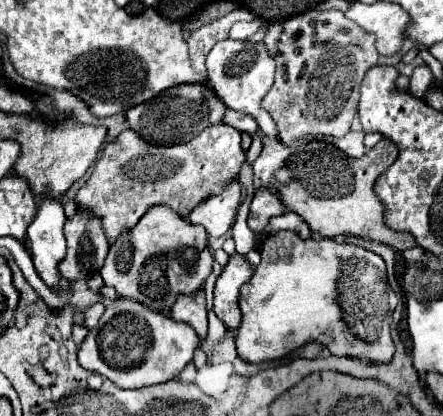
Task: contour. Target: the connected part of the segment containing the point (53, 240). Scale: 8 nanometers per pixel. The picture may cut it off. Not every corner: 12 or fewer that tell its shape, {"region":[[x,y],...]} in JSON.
{"region":[[41,196],[27,246],[41,280],[69,290],[59,274],[67,246],[59,200]]}

